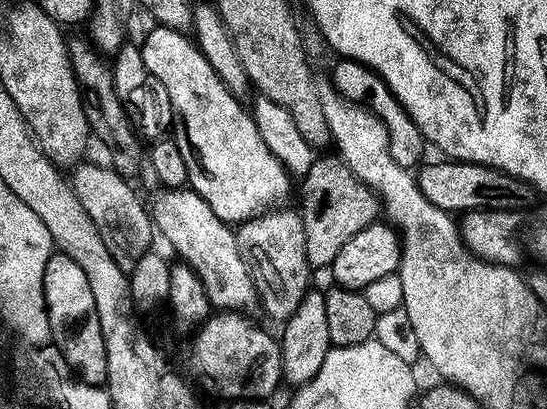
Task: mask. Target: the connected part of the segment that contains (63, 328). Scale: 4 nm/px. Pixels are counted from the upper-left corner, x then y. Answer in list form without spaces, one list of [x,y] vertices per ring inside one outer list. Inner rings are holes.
[[[54,253],[43,269],[43,297],[45,309],[49,312],[49,328],[53,331],[53,341],[61,350],[61,356],[79,376],[81,382],[101,385],[107,373],[107,349],[103,341],[103,329],[99,327],[99,313],[95,311],[95,297],[91,294],[91,284],[79,264],[71,257]]]

